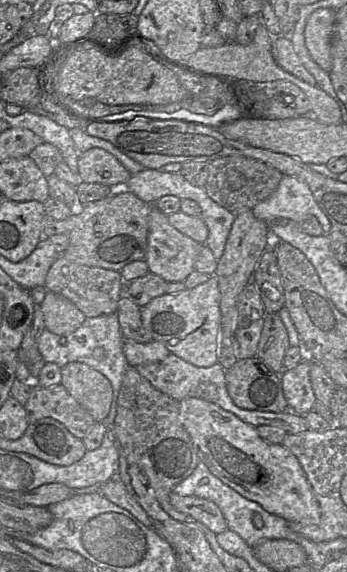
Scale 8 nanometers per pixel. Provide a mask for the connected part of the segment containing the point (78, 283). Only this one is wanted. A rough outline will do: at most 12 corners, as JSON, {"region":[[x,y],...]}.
{"region":[[60,256],[44,286],[86,317],[117,312],[120,271]]}

